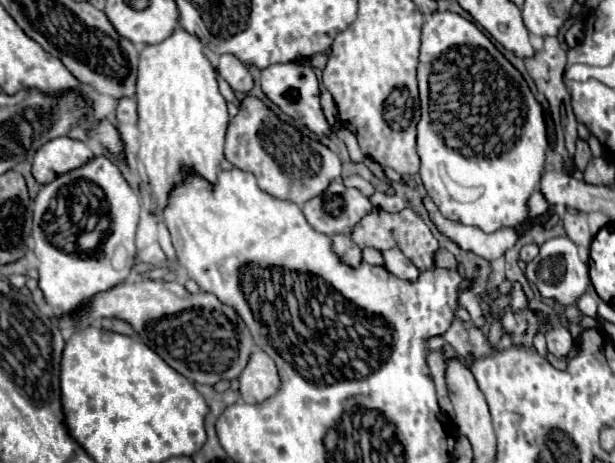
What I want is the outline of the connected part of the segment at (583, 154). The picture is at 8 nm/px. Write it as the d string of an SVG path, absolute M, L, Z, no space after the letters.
M578 139L578 143L576 143L576 153L574 153L574 165L576 165L576 169L578 169L578 171L584 171L586 165L590 163L590 159L592 159L592 155L590 155L588 143L582 141L582 139Z

